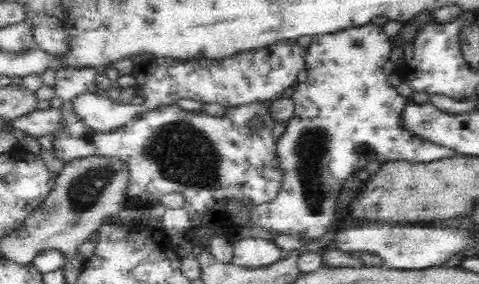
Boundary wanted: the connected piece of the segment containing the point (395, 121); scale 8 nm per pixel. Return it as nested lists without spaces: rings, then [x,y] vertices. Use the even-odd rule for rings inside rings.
[[[367,25],[313,36],[305,53],[307,80],[294,85],[292,97],[295,110],[276,143],[277,163],[282,179],[276,194],[268,202],[247,202],[246,210],[249,211],[251,225],[274,233],[309,236],[314,241],[325,235],[335,223],[335,205],[343,183],[359,169],[365,168],[367,163],[377,161],[381,166],[391,162],[431,163],[458,155],[455,150],[431,143],[405,128],[403,110],[411,99],[400,95],[386,80],[383,66],[390,61],[390,51],[391,41],[381,41],[381,29]]]

